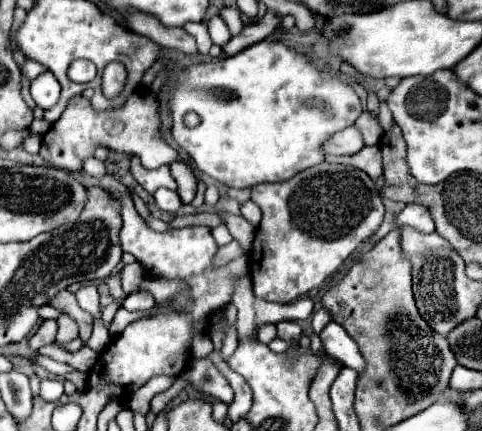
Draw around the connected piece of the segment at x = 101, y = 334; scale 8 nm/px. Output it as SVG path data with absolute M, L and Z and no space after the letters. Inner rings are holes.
M94 330L92 332L92 338L88 340L88 346L96 352L102 352L106 346L110 344L110 336L108 336L108 330Z

